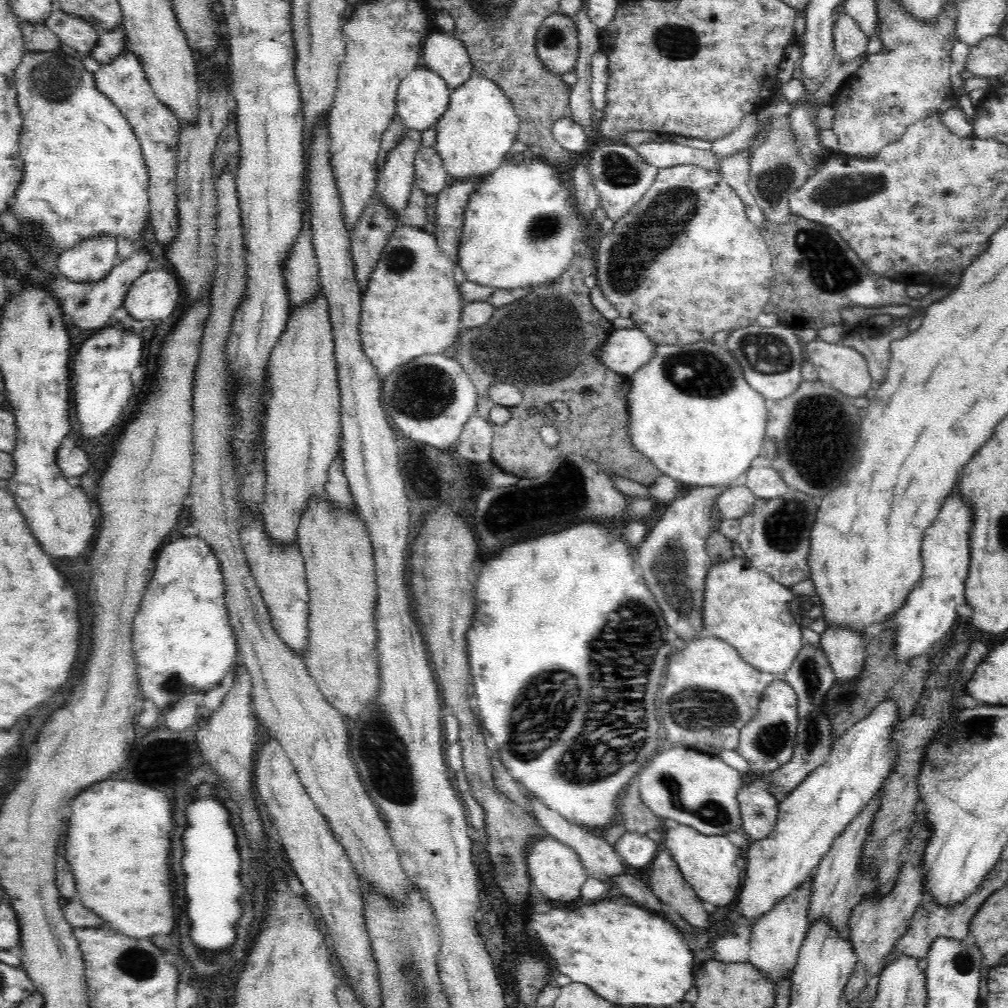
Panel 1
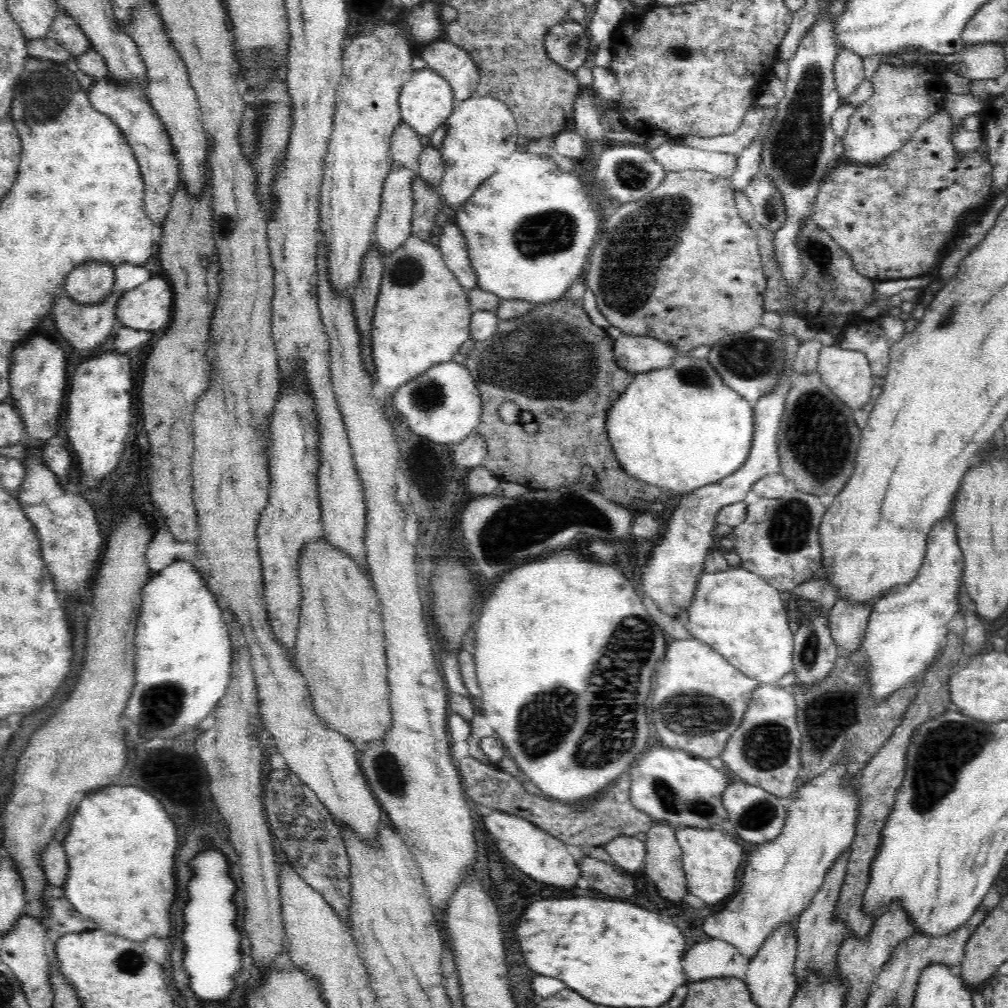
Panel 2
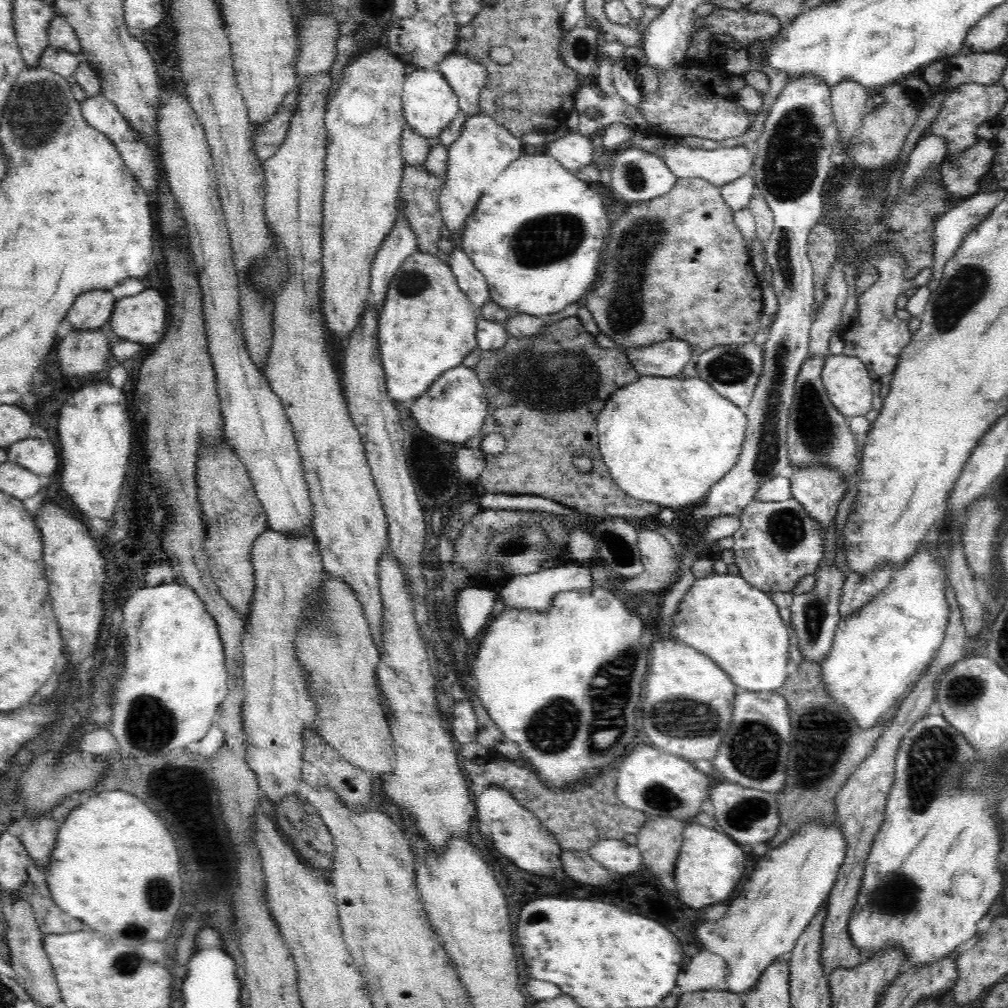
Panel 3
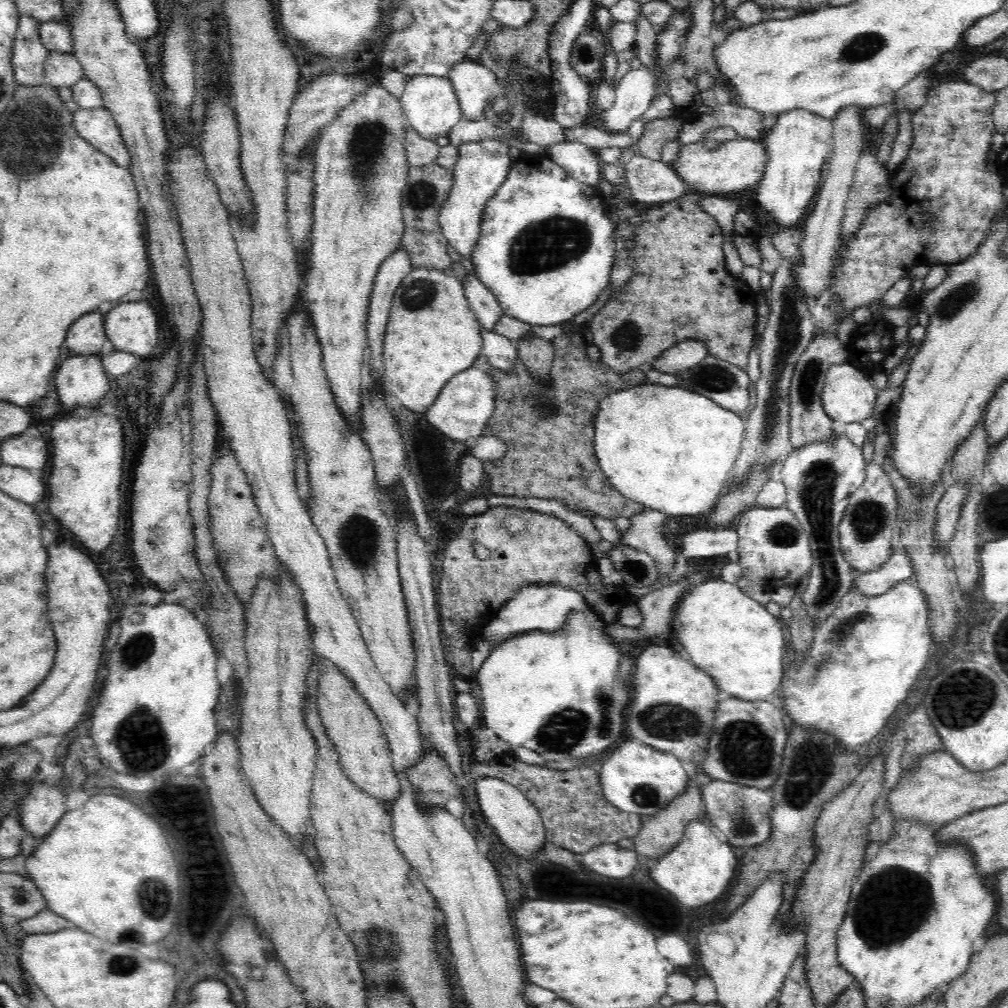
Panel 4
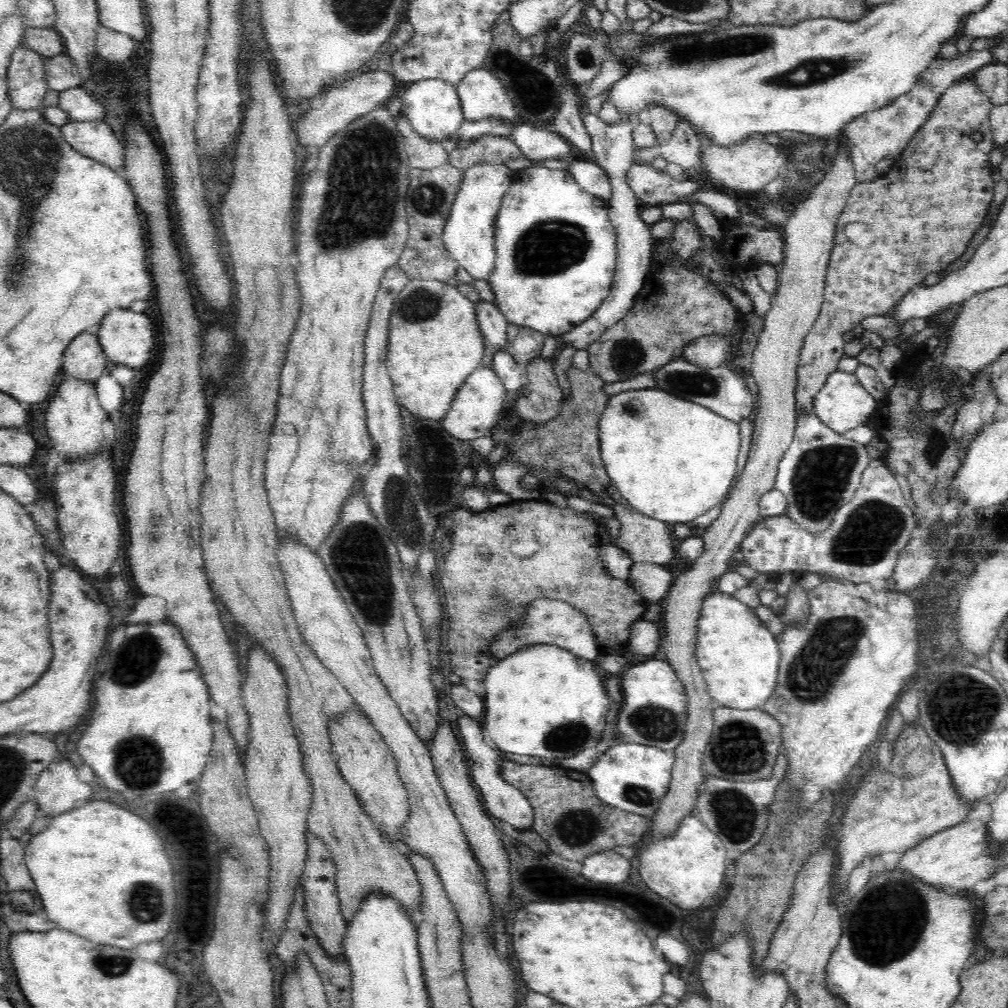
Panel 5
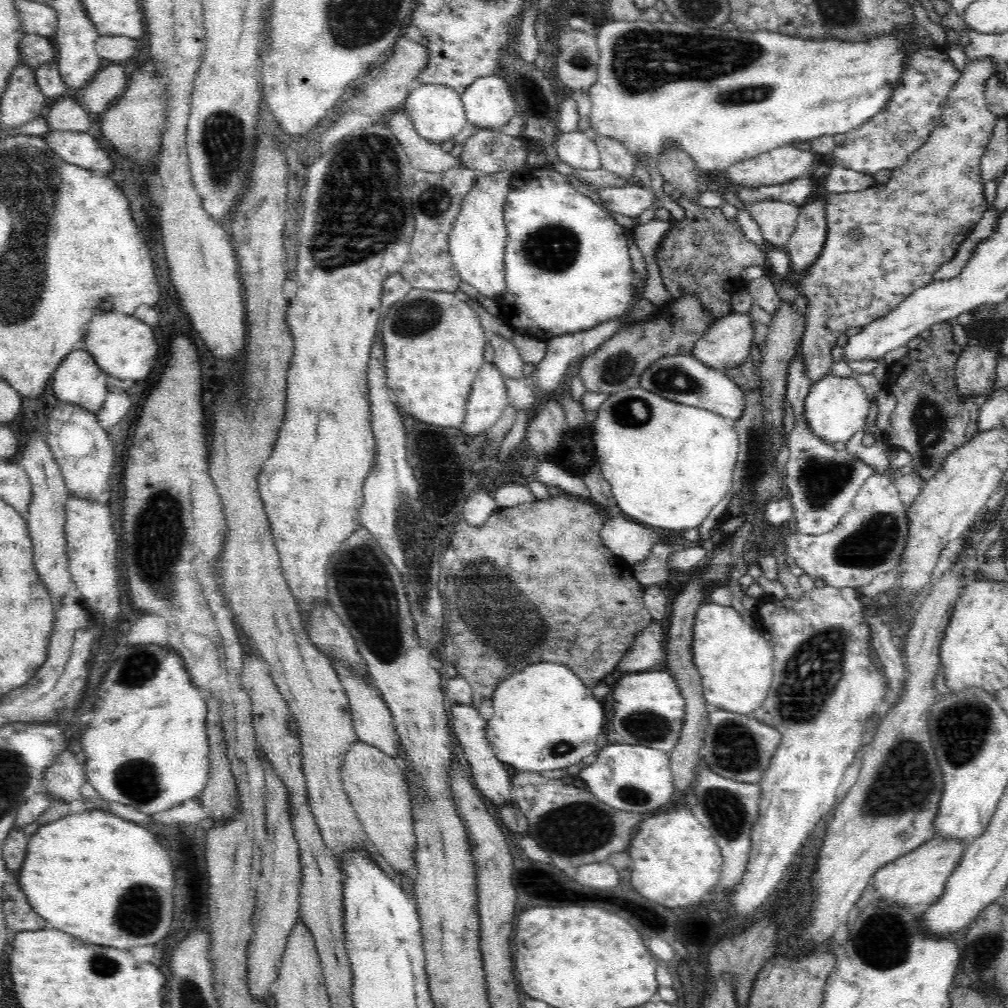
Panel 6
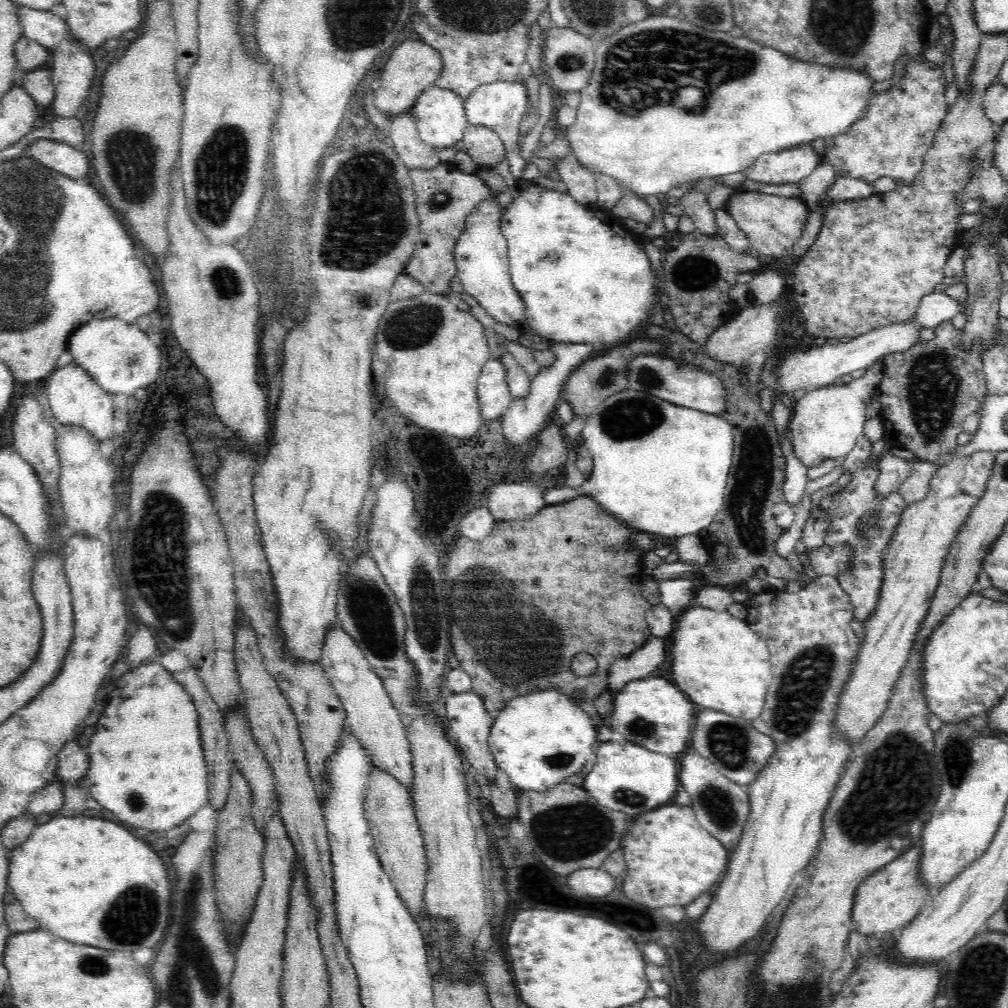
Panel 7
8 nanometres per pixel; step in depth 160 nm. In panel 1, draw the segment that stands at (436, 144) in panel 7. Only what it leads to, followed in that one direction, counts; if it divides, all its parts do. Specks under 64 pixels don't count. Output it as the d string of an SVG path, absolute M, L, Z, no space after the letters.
M418 66L405 76L397 92L397 116L408 129L418 131L435 126L451 96L447 82L426 66Z

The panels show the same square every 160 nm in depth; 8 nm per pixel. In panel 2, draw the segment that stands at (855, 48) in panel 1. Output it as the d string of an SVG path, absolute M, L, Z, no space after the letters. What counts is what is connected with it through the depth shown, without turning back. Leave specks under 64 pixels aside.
M839 48L837 59L834 63L834 76L836 90L842 105L854 103L851 100L852 94L858 90L858 85L862 85L865 80L862 61L861 56L850 52L847 48Z

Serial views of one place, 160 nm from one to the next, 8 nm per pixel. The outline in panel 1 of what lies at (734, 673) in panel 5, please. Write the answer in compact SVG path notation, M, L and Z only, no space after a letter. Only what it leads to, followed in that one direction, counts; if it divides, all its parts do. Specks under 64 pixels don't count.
M744 557L714 564L705 578L704 632L706 636L720 638L733 646L750 666L782 676L790 670L804 645L798 617L789 609L788 603L794 595L789 587L757 570Z

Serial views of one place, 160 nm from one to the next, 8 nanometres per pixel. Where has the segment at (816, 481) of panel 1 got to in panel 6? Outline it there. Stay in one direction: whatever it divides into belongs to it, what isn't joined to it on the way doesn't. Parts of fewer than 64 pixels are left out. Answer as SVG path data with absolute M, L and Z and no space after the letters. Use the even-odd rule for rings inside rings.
M990 57L970 60L949 92L940 124L932 130L924 146L914 150L902 166L893 169L886 184L874 184L858 192L827 193L826 242L821 254L798 281L798 291L808 306L800 352L812 384L830 374L834 364L831 351L842 334L852 327L865 327L887 316L918 288L934 282L932 275L954 258L960 244L972 234L989 208L984 199L984 182L979 168L997 122L997 116L987 107L984 94L984 86L996 74L997 67L996 61ZM850 230L861 232L860 238L848 237Z

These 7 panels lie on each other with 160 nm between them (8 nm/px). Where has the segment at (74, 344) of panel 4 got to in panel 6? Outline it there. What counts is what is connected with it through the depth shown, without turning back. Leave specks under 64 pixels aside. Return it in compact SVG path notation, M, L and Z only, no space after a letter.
M84 350L70 352L52 376L52 394L65 404L75 404L95 416L108 394L106 373Z

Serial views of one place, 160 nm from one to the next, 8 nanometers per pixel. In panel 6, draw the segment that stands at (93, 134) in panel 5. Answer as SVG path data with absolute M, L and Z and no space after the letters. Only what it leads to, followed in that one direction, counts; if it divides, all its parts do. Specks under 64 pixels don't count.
M54 130L42 136L48 148L62 160L80 168L91 170L112 170L112 160L108 152L92 137L88 131L70 132Z

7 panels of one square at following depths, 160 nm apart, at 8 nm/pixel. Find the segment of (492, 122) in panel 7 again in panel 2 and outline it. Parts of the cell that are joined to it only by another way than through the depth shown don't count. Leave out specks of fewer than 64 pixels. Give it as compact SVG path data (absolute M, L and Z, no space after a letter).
M444 38L432 44L424 44L417 53L428 69L435 70L450 83L456 102L475 96L480 73L470 55Z

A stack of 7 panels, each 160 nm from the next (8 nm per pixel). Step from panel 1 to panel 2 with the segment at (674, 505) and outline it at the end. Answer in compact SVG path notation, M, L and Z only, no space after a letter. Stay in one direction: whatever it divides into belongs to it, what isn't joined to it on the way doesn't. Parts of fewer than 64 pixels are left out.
M785 333L784 339L787 367L774 388L761 396L753 406L754 434L752 434L750 452L744 464L726 478L709 485L702 485L700 488L686 493L688 496L684 496L680 506L674 510L667 531L651 551L647 565L642 569L641 590L656 602L663 613L670 616L684 616L685 608L688 608L692 600L697 587L696 583L704 572L705 558L716 546L712 532L714 532L718 511L728 504L744 502L746 494L762 476L781 472L778 434L781 432L786 396L790 390L791 380L796 375L793 361L801 346L800 340L794 334Z

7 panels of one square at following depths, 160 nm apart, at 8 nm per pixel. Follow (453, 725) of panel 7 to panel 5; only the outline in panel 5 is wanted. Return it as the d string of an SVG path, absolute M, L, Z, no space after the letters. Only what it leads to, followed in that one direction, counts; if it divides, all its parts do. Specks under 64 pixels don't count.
M459 714L455 715L455 726L458 726L458 734L465 750L466 759L472 762L472 781L474 785L478 786L478 791L482 793L484 799L484 808L490 812L494 818L504 822L508 822L520 832L520 830L532 830L532 823L534 820L533 808L530 802L516 787L508 784L501 776L502 756L499 749L487 740L482 730L482 723L476 718L469 717L468 715Z

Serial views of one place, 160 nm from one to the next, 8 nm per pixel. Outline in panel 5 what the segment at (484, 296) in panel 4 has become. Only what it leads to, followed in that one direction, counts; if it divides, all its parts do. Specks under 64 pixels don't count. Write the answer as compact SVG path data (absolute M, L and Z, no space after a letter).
M486 301L476 305L477 322L479 329L488 342L496 351L506 351L506 336L508 322L495 304L489 304Z

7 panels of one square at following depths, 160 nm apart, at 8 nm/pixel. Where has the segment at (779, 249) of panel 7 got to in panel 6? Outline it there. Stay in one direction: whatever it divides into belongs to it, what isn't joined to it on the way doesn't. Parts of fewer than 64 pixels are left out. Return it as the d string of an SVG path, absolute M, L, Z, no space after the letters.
M755 200L748 204L744 203L744 210L750 214L750 218L758 224L763 238L766 240L768 247L776 249L785 249L792 232L796 230L796 220L798 218L798 205L785 203L782 201Z

